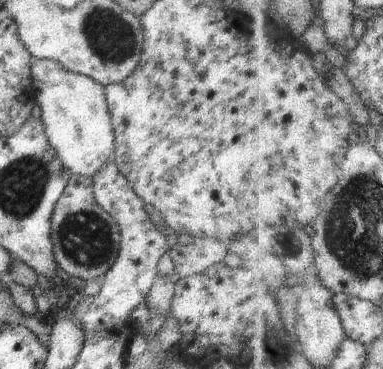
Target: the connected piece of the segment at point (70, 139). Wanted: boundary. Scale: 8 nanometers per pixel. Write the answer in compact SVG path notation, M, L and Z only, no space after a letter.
M32 59L31 81L35 102L41 110L41 121L50 146L54 148L64 165L72 174L92 178L93 174L114 158L115 136L107 107L105 87L89 76L66 70L59 62L50 59Z

